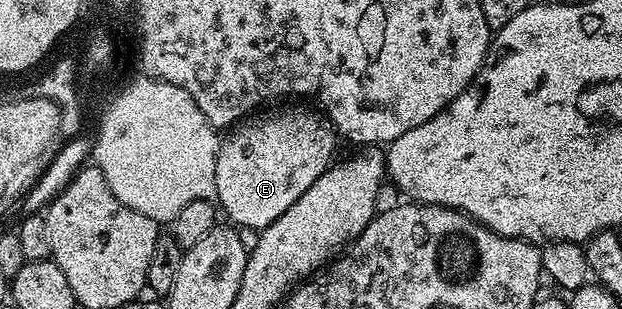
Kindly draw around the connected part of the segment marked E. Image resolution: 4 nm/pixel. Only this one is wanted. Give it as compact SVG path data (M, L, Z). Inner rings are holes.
M276 109L273 113L260 111L227 130L228 138L225 136L220 142L214 167L214 187L215 200L223 216L225 213L229 217L225 218L233 226L259 231L274 223L274 219L278 219L282 211L290 211L290 207L294 207L294 203L298 203L298 199L302 199L305 191L314 184L314 179L318 179L318 175L325 173L333 164L332 152L336 149L338 134L327 117L312 109Z

